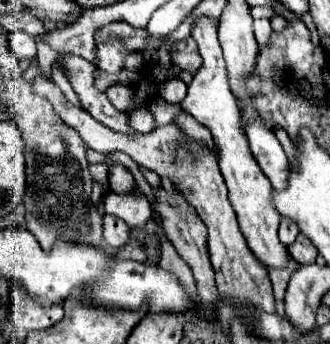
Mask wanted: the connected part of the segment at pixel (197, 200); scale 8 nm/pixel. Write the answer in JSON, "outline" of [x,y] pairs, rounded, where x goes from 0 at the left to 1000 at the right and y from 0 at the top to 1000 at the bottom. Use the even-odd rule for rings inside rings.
{"outline":[[[130,206],[112,212],[112,224],[94,235],[100,265],[124,282],[148,282],[148,299],[161,305],[167,328],[215,363],[245,404],[288,439],[300,445],[342,445],[342,439],[373,439],[385,445],[415,480],[445,485],[470,497],[482,515],[506,515],[524,544],[573,584],[573,596],[591,602],[597,625],[609,642],[627,654],[627,724],[633,724],[633,753],[652,782],[652,823],[658,840],[682,863],[706,863],[712,881],[748,881],[748,887],[791,887],[803,904],[827,910],[833,904],[833,863],[827,863],[827,828],[815,817],[815,794],[791,765],[767,747],[761,724],[748,718],[748,701],[724,666],[712,613],[694,590],[694,555],[676,526],[676,509],[658,480],[652,445],[603,410],[573,404],[536,358],[512,358],[494,369],[476,369],[458,387],[439,392],[379,392],[336,381],[330,369],[306,363],[300,352],[282,352],[258,317],[221,305],[203,294],[191,265],[167,247],[155,224],[142,224]]]}

